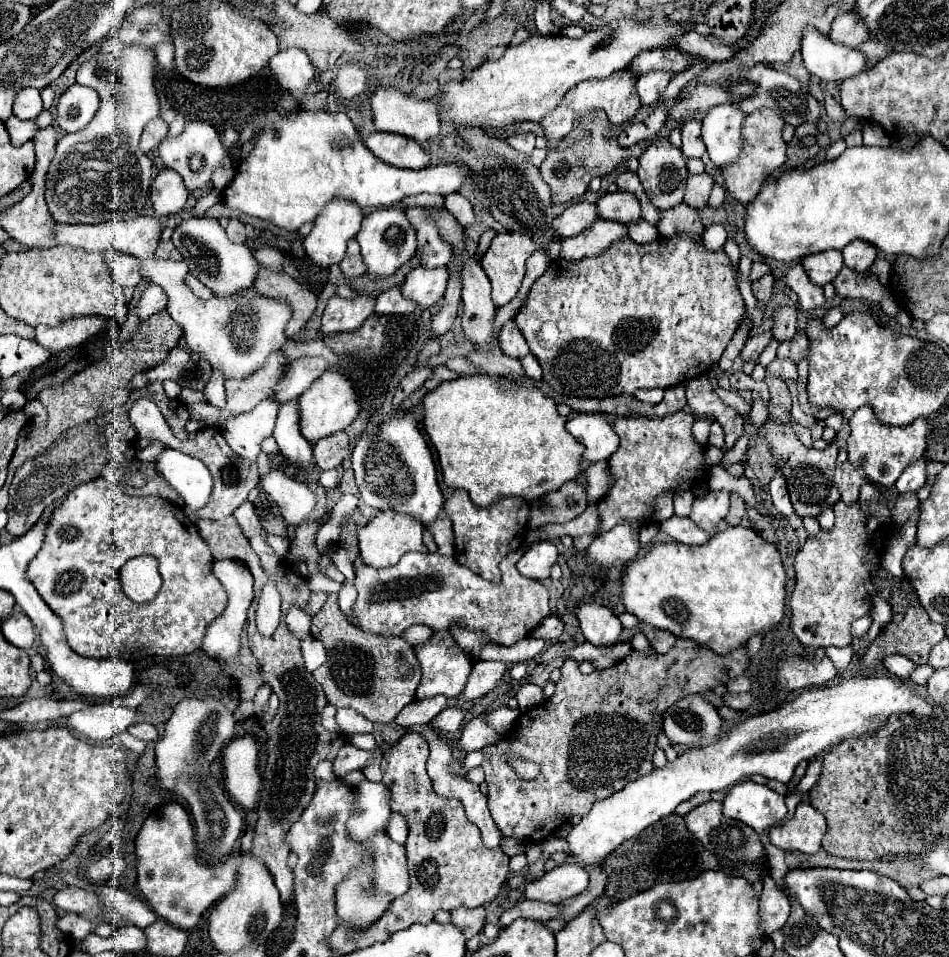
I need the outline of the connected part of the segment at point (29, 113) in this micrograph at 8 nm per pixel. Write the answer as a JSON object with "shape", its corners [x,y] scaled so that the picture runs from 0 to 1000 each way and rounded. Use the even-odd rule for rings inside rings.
{"shape":[[[23,92],[15,100],[15,119],[23,125],[36,125],[44,117],[42,96],[36,92]]]}

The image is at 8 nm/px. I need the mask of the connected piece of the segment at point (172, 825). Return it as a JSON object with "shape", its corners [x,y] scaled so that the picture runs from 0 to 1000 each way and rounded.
{"shape":[[[179,838],[166,842],[154,855],[141,878],[145,930],[166,957],[192,972],[202,970],[226,943],[247,929],[249,907],[253,901],[253,892],[244,892],[240,900],[219,905],[207,892],[204,874],[198,846],[194,846],[188,838]]]}

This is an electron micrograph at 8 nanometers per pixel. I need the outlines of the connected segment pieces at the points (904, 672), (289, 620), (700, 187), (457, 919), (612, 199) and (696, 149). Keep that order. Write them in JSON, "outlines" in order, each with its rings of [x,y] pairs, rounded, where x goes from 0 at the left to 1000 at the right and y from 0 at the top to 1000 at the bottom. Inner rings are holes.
{"outlines":[[[[944,683],[944,685],[934,685],[934,688],[932,688],[932,696],[938,700],[938,704],[946,706],[948,711],[959,711],[961,700],[965,698],[965,694],[963,694],[959,688],[950,685],[950,683]]],[[[308,633],[301,642],[301,654],[306,658],[306,662],[310,662],[312,667],[322,667],[327,665],[327,646],[325,642],[320,642],[320,637],[316,637],[314,633]]],[[[744,180],[740,182],[727,182],[725,190],[723,190],[723,201],[721,201],[721,211],[740,219],[746,215],[746,203],[748,203],[748,194],[752,192],[752,188],[748,188],[750,184],[746,184]]],[[[504,947],[499,951],[478,951],[476,953],[476,966],[489,974],[491,982],[495,982],[499,976],[508,974],[510,963],[512,963],[512,953],[508,947]]],[[[641,201],[628,211],[628,219],[636,230],[647,230],[647,232],[668,232],[674,228],[672,219],[672,207],[664,201]]],[[[725,125],[719,132],[719,161],[723,165],[738,165],[744,159],[744,153],[738,142],[738,125]]]]}

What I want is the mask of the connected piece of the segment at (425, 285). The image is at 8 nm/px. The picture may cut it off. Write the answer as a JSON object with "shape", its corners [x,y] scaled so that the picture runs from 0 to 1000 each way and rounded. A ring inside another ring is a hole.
{"shape":[[[440,278],[428,288],[421,301],[424,301],[426,311],[438,316],[445,322],[453,322],[468,309],[470,295],[472,295],[470,280],[451,282],[447,278]]]}

